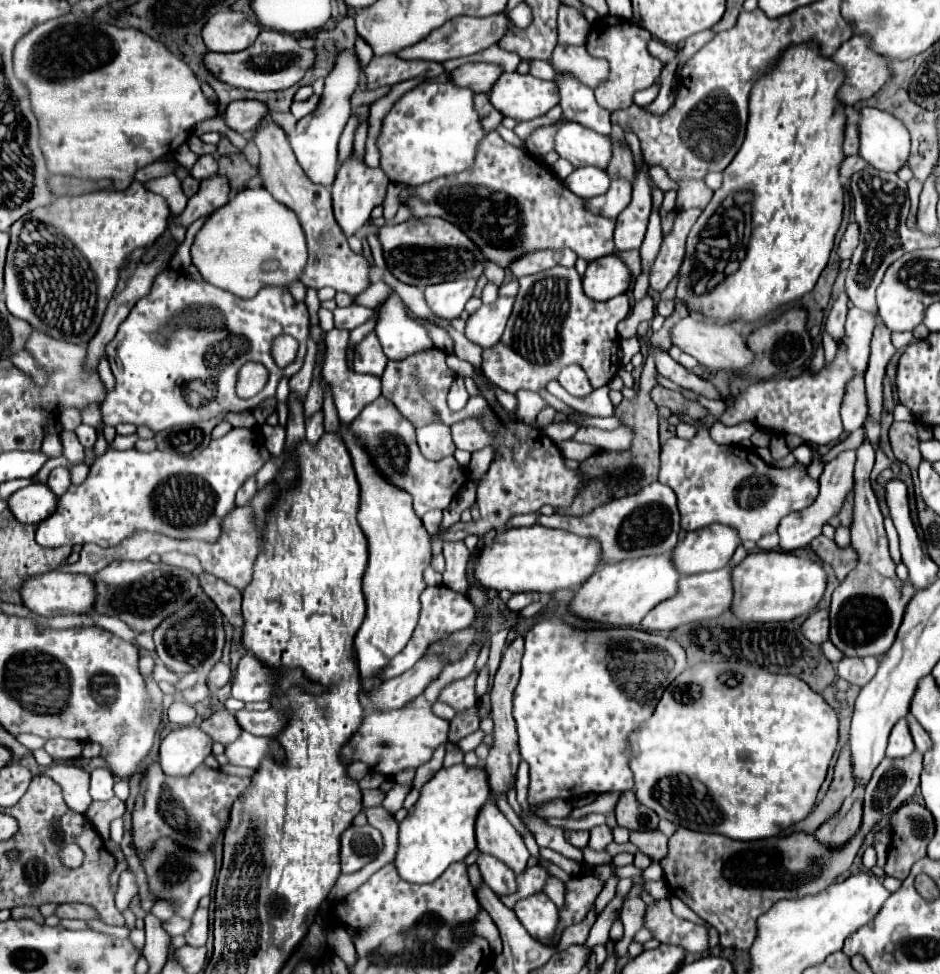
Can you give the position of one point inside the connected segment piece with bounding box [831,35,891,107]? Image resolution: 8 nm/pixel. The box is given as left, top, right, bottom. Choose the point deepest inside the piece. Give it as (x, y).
(866, 72)

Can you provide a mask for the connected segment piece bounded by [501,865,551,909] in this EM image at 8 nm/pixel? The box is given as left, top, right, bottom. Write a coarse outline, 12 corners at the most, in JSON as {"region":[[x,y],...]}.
{"region":[[541,865],[517,875],[517,893],[501,897],[509,909],[543,891],[549,875]]}

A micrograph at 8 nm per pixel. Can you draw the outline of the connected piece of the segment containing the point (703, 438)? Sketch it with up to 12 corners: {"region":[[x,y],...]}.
{"region":[[695,419],[663,443],[659,483],[685,531],[723,523],[741,541],[809,507],[805,465],[771,467]]}

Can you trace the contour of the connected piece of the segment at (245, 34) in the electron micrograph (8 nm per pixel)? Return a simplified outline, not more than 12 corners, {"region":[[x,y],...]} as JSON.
{"region":[[235,11],[215,13],[201,31],[209,51],[247,49],[259,27]]}

